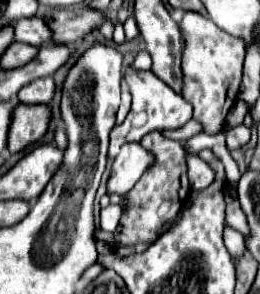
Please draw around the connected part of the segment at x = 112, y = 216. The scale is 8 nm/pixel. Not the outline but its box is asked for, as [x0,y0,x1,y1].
[100,205,122,233]

